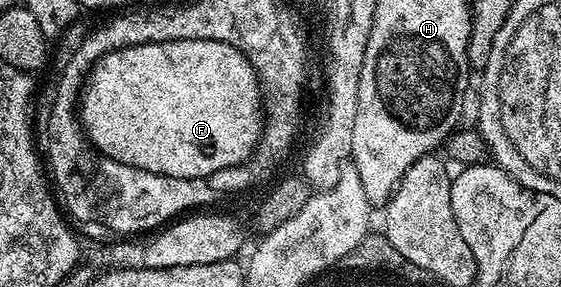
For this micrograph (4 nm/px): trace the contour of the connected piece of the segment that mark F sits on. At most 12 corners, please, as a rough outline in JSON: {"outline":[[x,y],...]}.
{"outline":[[233,45],[101,56],[77,115],[98,154],[206,179],[263,129]]}

